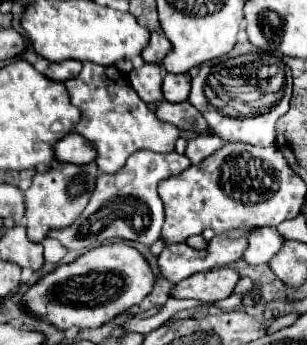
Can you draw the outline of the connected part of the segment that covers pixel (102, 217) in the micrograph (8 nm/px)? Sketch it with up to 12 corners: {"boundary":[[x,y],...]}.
{"boundary":[[139,150],[99,174],[83,214],[53,230],[69,250],[161,238],[157,186],[189,166]]}

